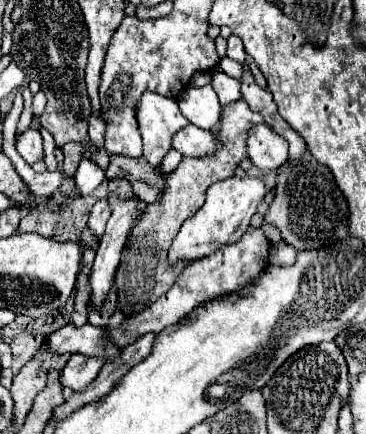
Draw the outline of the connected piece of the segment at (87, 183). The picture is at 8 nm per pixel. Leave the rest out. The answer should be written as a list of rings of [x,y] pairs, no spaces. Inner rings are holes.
[[[83,159],[79,164],[74,174],[75,185],[82,194],[90,194],[104,180],[104,170],[89,159]]]

